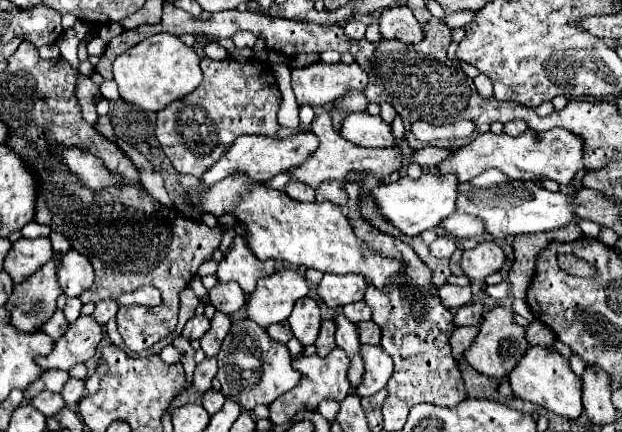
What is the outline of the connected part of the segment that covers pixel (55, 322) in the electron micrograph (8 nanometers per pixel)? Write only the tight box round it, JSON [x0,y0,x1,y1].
[40,309,68,341]

